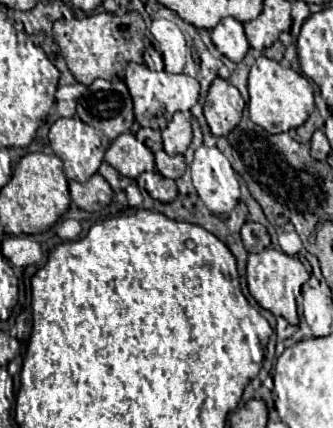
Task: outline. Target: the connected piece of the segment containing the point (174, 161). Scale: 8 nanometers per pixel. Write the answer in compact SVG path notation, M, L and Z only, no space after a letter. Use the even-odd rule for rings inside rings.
M164 150L156 152L156 170L166 176L166 178L172 178L172 180L178 180L186 166L184 166L184 156L182 154L176 154L176 156L168 156Z

